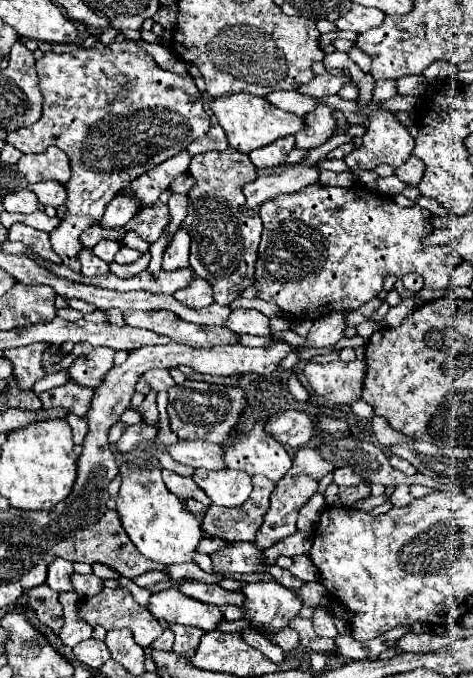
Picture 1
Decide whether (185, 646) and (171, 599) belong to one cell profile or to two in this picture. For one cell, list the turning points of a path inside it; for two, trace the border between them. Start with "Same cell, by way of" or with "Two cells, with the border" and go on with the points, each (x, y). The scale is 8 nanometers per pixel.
Two cells, with the border (168, 625), (177, 623), (185, 626), (194, 626), (196, 627), (196, 629), (204, 630), (204, 633)

